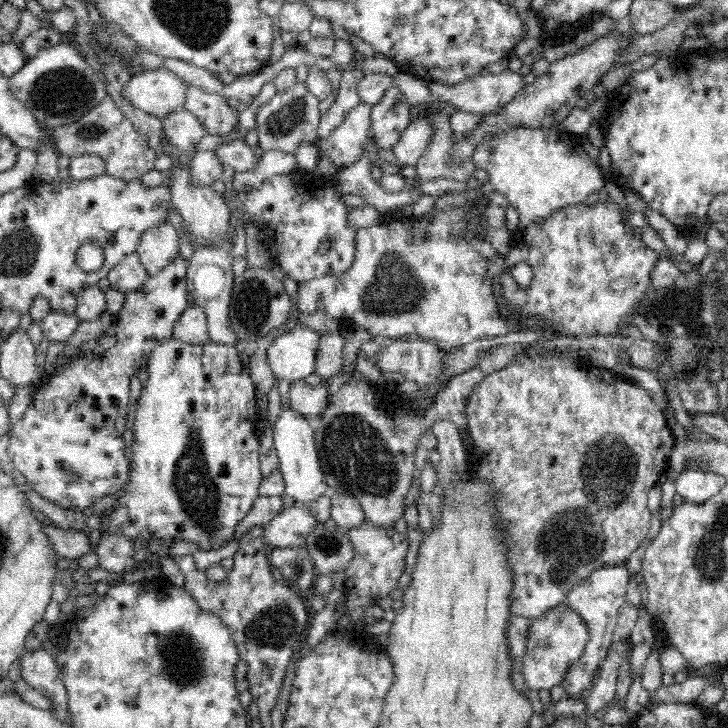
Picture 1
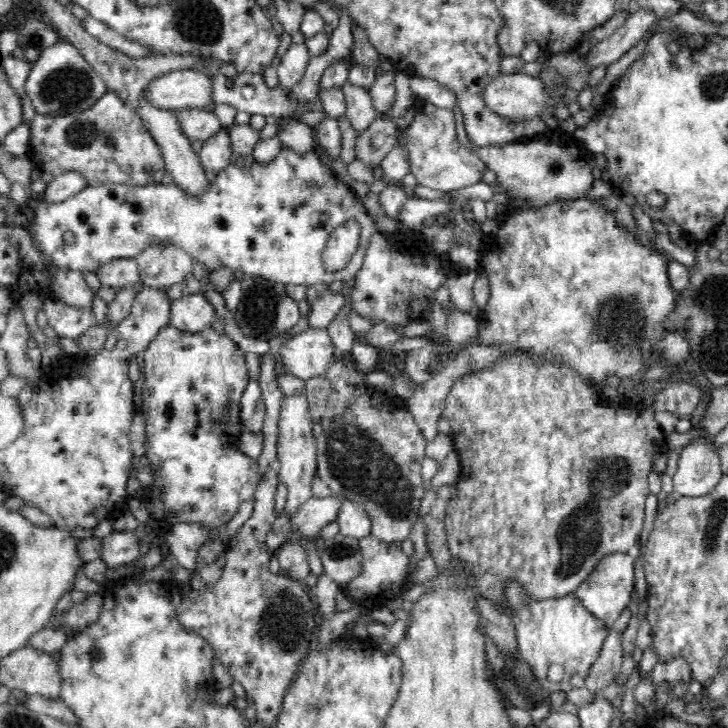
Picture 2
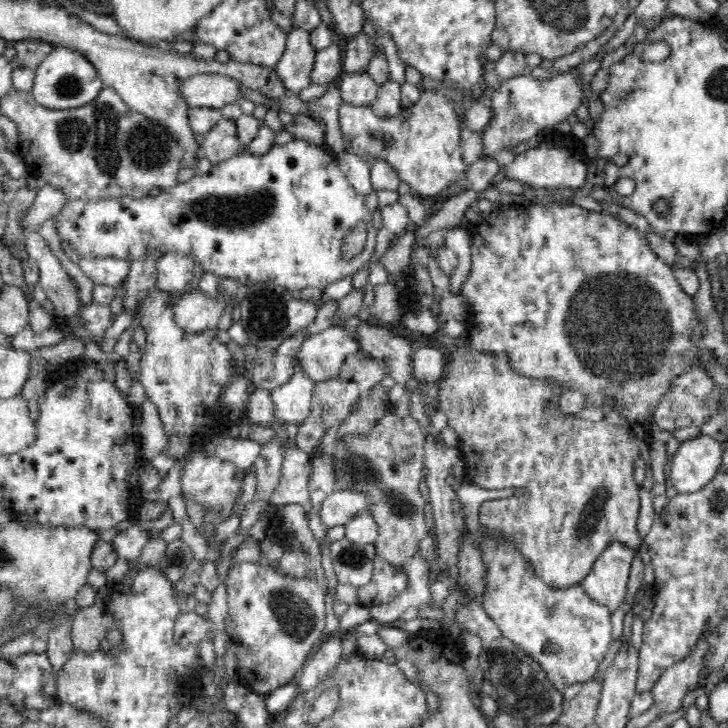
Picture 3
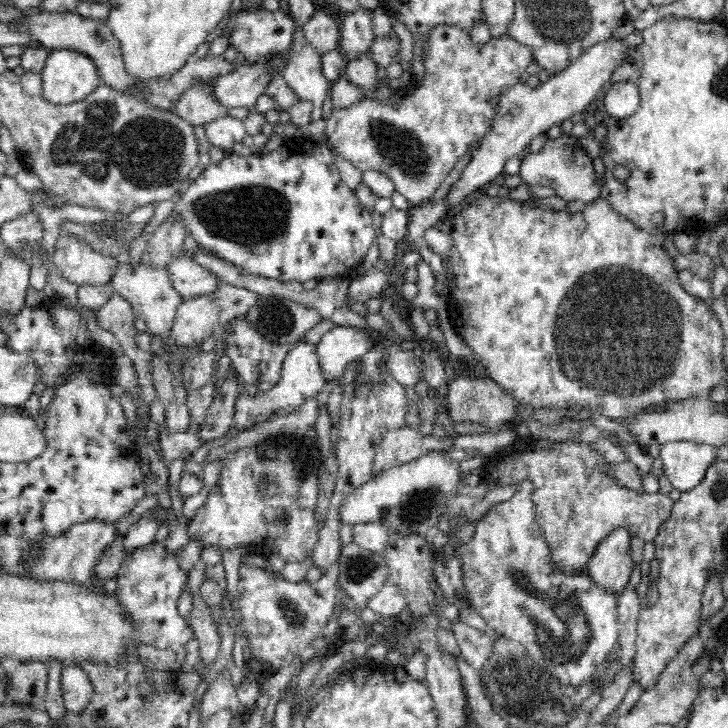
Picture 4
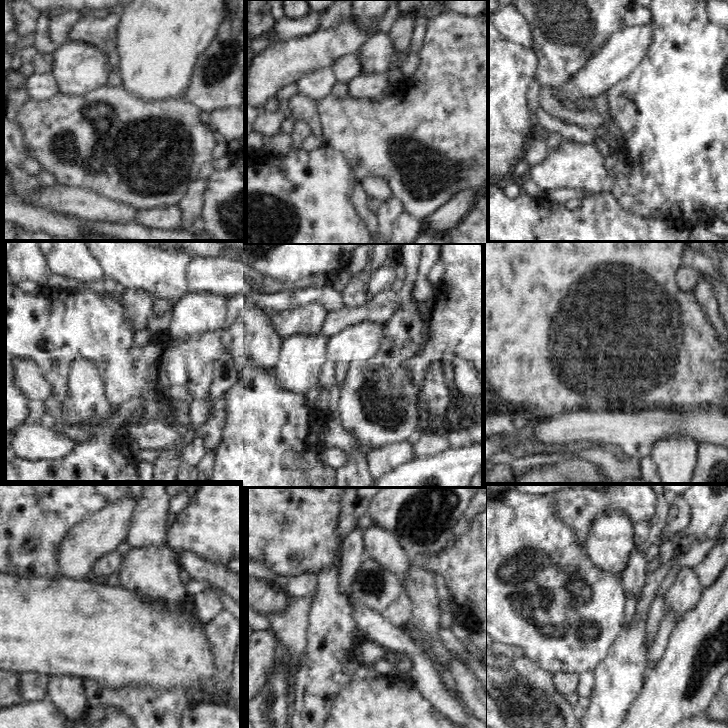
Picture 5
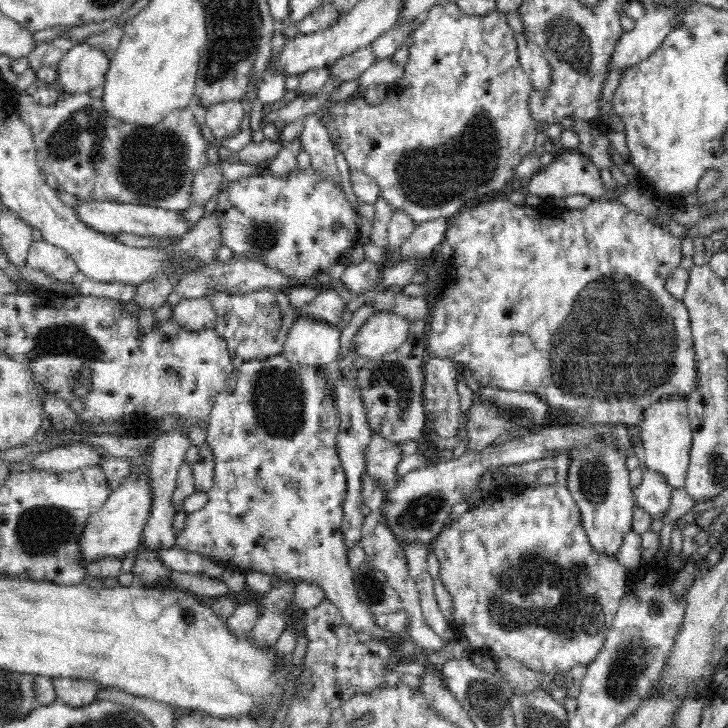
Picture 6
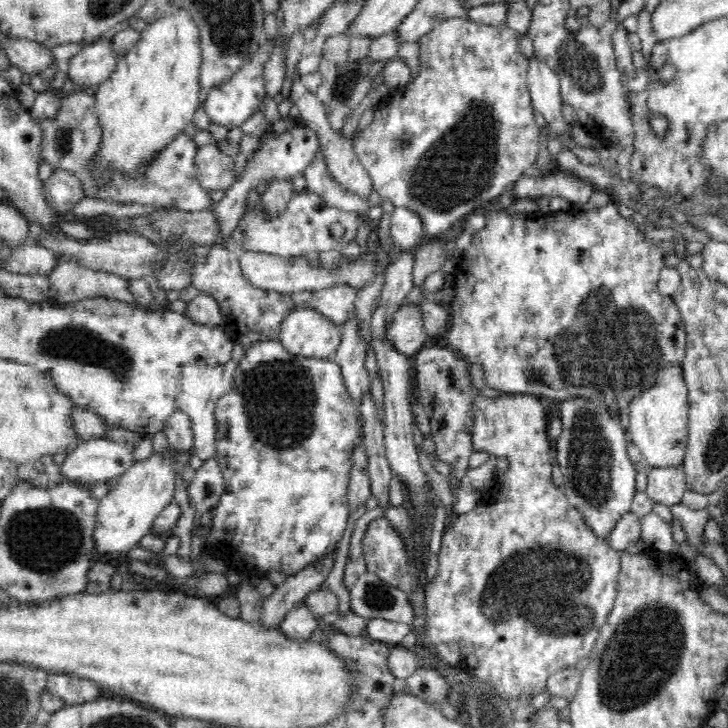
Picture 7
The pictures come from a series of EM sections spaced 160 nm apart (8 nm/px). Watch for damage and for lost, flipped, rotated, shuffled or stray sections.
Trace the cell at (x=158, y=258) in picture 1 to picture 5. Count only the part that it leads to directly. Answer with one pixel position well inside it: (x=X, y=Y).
(x=224, y=276)

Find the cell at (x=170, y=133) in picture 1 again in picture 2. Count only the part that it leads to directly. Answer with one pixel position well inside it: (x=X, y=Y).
(x=198, y=125)

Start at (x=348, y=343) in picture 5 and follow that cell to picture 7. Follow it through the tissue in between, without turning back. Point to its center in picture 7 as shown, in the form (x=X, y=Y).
(x=406, y=334)

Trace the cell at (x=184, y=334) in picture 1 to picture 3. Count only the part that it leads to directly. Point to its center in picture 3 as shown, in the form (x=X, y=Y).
(x=198, y=313)

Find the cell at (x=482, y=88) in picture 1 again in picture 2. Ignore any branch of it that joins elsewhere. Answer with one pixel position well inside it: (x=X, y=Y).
(x=516, y=97)

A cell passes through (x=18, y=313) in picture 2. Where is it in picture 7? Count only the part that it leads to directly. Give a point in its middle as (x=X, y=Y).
(x=3, y=219)

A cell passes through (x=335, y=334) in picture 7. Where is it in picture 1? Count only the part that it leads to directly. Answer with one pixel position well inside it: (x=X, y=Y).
(x=294, y=438)

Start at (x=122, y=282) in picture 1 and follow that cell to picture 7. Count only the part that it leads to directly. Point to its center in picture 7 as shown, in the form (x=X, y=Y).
(x=28, y=259)

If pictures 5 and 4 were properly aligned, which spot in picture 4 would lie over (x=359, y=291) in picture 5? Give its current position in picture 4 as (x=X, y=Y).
(x=364, y=289)

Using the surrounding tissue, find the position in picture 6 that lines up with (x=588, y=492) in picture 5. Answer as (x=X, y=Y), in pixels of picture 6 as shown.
(x=587, y=492)

